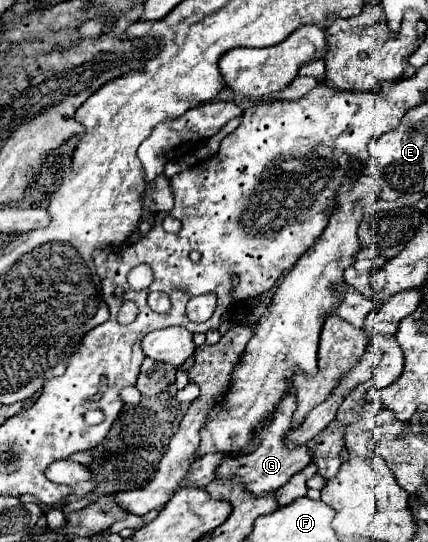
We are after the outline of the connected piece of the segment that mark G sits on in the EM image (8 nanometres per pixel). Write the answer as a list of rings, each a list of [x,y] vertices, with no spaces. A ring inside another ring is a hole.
[[[291,390],[291,394],[281,400],[279,408],[275,410],[273,418],[265,424],[265,428],[255,434],[255,438],[259,440],[257,450],[247,454],[247,456],[223,458],[221,464],[215,470],[215,478],[217,480],[227,480],[227,476],[239,476],[239,480],[243,480],[243,484],[247,484],[249,492],[255,492],[257,496],[265,496],[267,492],[275,492],[277,488],[287,484],[293,474],[303,470],[311,462],[309,448],[307,446],[297,446],[293,450],[287,450],[285,444],[283,444],[285,434],[291,430],[291,414],[295,412],[295,408],[297,408],[295,406],[295,390]]]

